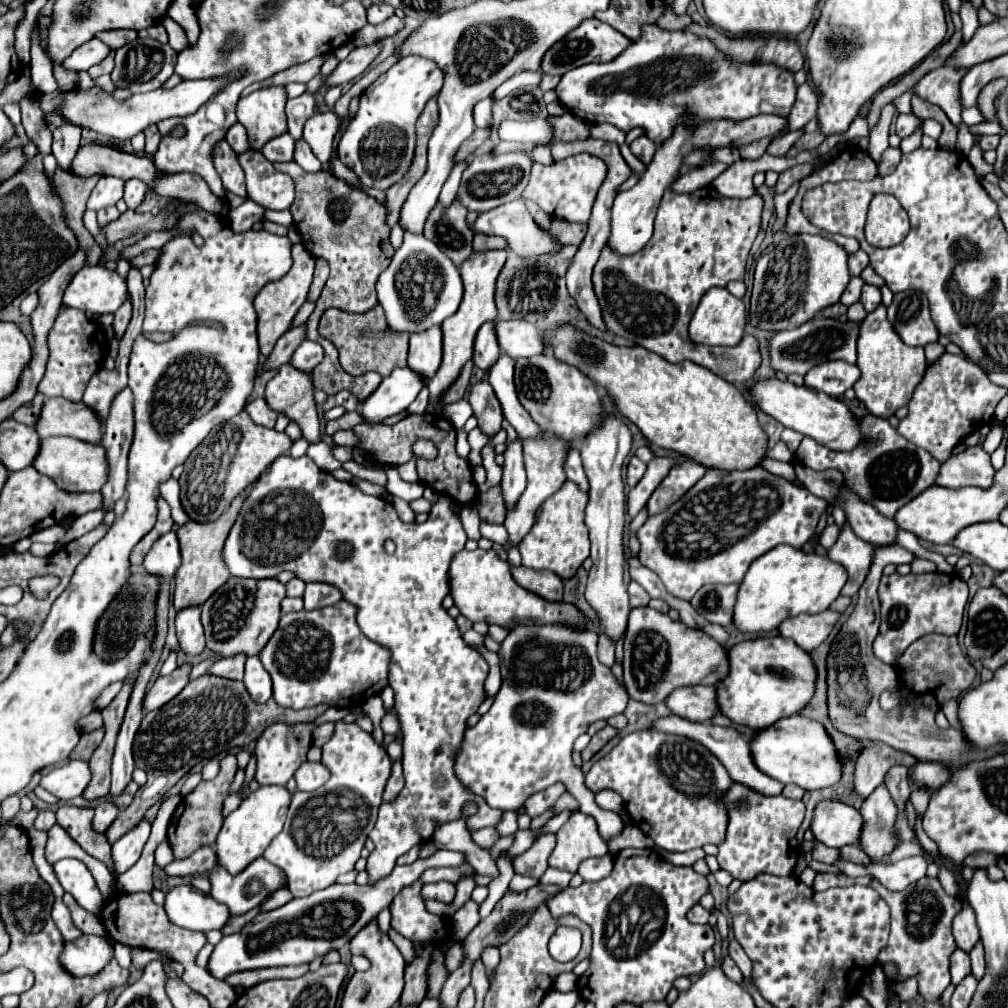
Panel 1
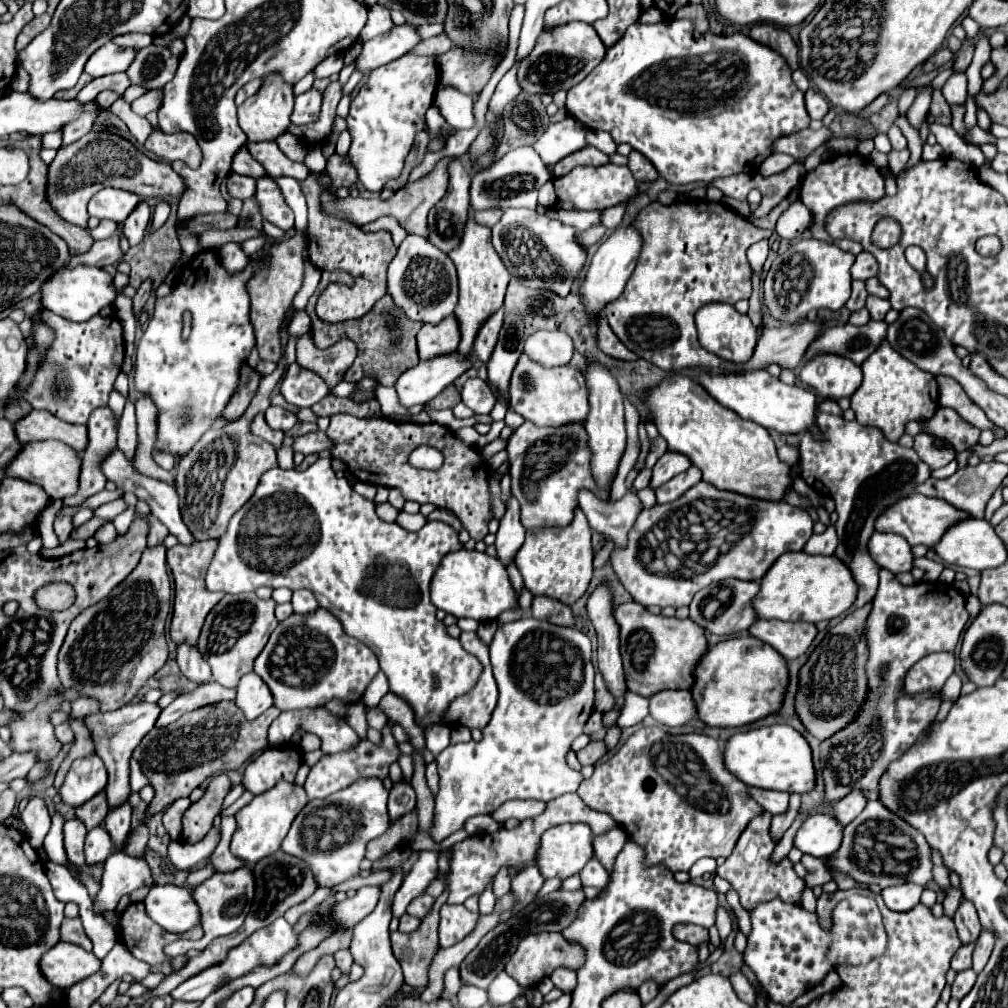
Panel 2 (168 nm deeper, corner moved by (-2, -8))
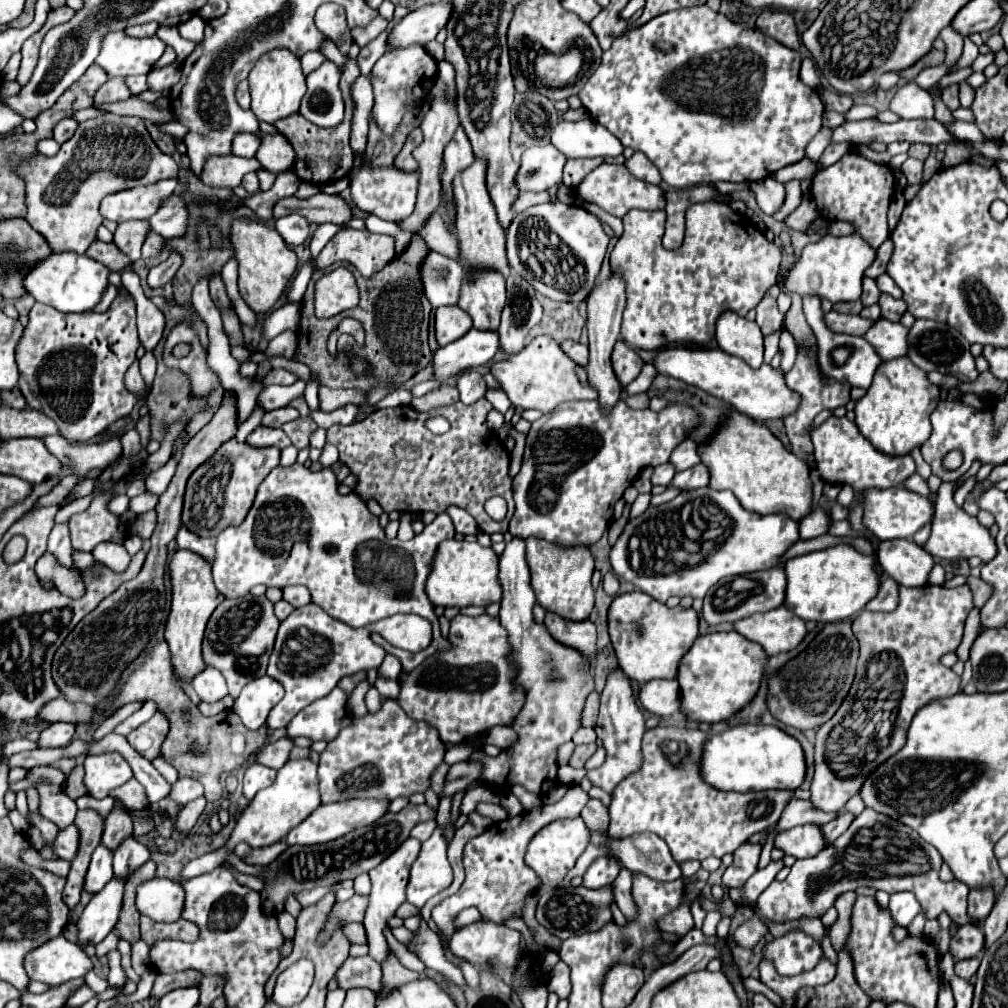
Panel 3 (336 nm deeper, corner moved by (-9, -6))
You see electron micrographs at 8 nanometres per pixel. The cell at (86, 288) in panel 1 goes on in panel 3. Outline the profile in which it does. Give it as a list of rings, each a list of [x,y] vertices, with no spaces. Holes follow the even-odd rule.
[[[54,252],[48,260],[42,258],[36,266],[32,266],[30,274],[24,276],[24,288],[36,302],[48,304],[58,312],[88,312],[100,302],[100,296],[108,284],[108,272],[110,270],[106,266],[100,266],[100,262],[88,256]]]

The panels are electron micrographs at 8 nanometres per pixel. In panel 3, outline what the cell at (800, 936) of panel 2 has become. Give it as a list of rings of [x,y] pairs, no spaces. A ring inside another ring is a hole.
[[[790,932],[784,938],[764,946],[764,958],[770,958],[784,976],[812,970],[822,956],[822,948],[804,932]]]

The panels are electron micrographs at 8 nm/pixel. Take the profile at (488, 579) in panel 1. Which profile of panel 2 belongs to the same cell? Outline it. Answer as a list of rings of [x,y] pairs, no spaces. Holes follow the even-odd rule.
[[[465,548],[459,552],[451,552],[441,560],[441,566],[431,582],[431,600],[437,608],[453,614],[455,618],[473,618],[477,622],[497,620],[499,614],[519,606],[515,588],[501,560],[485,552],[469,552]]]

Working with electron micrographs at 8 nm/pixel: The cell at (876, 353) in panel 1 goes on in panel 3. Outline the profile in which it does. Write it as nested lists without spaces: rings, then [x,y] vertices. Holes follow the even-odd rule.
[[[908,358],[884,362],[866,396],[856,402],[856,426],[870,444],[888,456],[906,456],[930,438],[930,414],[940,400],[940,390],[926,378],[926,372]]]

